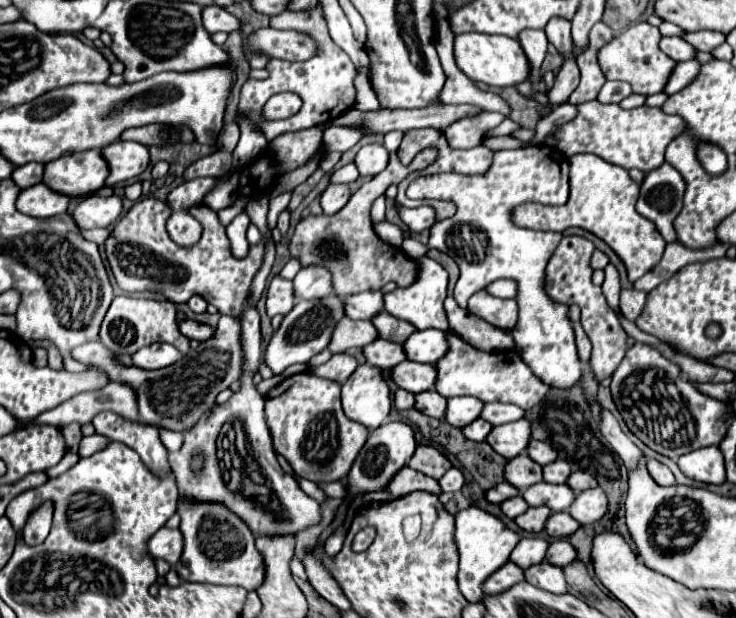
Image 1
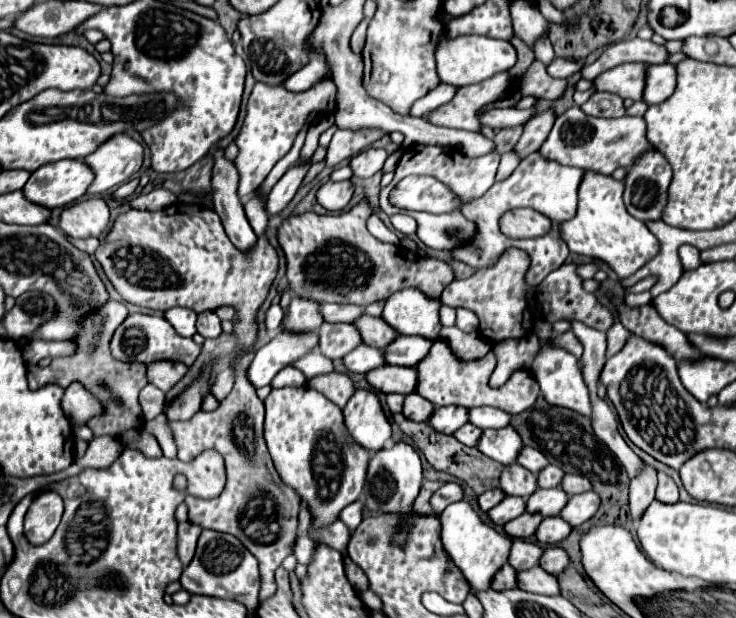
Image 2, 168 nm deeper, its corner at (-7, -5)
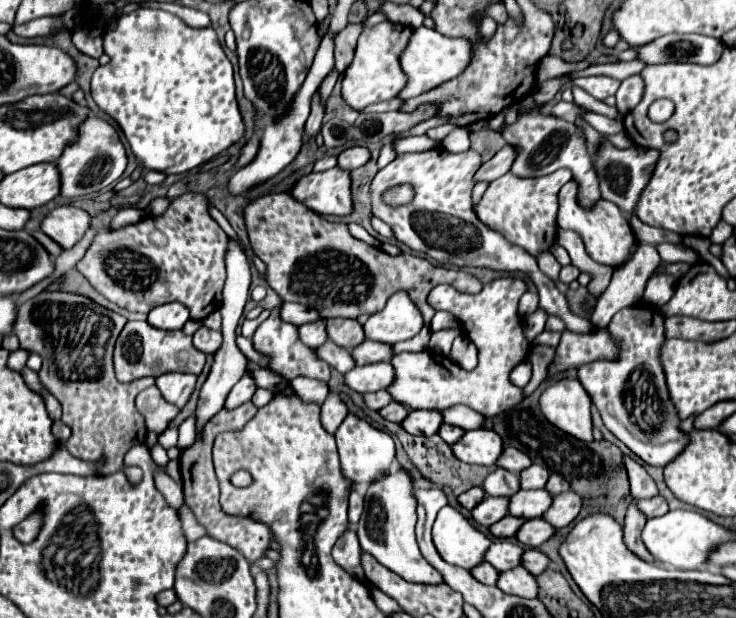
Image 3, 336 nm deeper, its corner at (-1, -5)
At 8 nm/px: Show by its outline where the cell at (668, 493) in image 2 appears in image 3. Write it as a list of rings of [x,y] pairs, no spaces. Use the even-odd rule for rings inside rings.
[[[655,496],[649,500],[639,500],[637,506],[641,508],[641,512],[645,512],[647,518],[657,518],[657,516],[663,516],[665,512],[669,512],[669,506],[667,506],[665,498],[661,498],[661,496]]]

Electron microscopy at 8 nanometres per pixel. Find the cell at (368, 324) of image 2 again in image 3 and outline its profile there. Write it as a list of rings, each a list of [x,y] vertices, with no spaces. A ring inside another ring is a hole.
[[[331,318],[331,320],[325,320],[325,326],[327,326],[329,340],[335,342],[337,346],[355,348],[355,346],[359,346],[365,340],[363,326],[357,320],[351,320],[351,318],[345,318],[345,320],[343,318]]]

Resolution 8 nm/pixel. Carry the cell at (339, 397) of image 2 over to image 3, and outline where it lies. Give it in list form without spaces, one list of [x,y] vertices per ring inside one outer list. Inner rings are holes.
[[[329,392],[325,404],[321,406],[321,424],[329,434],[335,434],[337,428],[341,426],[341,420],[347,416],[347,406],[341,402],[339,394]]]

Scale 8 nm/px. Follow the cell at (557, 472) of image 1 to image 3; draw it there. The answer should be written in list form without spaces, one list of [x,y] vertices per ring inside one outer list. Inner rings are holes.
[[[533,464],[529,468],[525,468],[521,474],[519,474],[519,484],[523,490],[529,490],[529,488],[543,488],[545,482],[549,478],[549,470],[545,470],[543,466],[539,464]]]

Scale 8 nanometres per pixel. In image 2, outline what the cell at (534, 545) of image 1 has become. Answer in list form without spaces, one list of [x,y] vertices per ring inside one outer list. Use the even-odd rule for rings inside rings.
[[[513,540],[511,546],[511,554],[509,554],[509,564],[521,572],[521,570],[529,570],[533,566],[539,564],[539,558],[543,556],[543,546],[529,542],[529,540]]]

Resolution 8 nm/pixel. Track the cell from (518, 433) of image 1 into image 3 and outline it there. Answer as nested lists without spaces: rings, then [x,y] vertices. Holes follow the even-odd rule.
[[[477,428],[467,430],[461,440],[457,440],[451,446],[453,454],[467,464],[481,464],[481,466],[493,466],[503,450],[503,442],[493,430]]]

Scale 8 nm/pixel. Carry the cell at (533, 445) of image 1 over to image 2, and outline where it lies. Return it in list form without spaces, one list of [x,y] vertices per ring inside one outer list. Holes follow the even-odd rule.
[[[523,448],[521,450],[521,454],[519,454],[519,458],[517,458],[517,462],[521,464],[521,466],[525,466],[525,468],[529,468],[531,472],[541,472],[547,464],[549,464],[549,460],[543,456],[543,452],[539,452],[539,450],[535,450],[535,448]]]

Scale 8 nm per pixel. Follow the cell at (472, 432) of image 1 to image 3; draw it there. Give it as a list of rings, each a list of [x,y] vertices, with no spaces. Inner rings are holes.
[[[443,424],[441,428],[439,428],[439,432],[437,432],[447,444],[453,444],[453,442],[457,442],[461,436],[463,436],[463,430],[461,428],[457,428],[457,426],[449,426],[449,424]]]

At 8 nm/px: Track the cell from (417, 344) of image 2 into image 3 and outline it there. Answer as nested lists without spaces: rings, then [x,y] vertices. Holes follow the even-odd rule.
[[[365,340],[357,348],[351,350],[351,356],[353,356],[357,366],[385,362],[385,360],[391,360],[391,346],[389,344],[381,344],[381,342]]]

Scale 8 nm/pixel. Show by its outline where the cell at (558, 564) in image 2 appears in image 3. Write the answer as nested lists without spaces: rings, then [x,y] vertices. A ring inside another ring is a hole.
[[[527,548],[525,556],[521,556],[521,566],[533,576],[539,576],[547,568],[547,564],[549,564],[549,558],[535,548]]]

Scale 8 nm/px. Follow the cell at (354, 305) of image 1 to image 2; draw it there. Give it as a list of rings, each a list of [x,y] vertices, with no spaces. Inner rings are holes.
[[[323,304],[321,306],[325,322],[353,322],[365,314],[365,306],[357,304]]]

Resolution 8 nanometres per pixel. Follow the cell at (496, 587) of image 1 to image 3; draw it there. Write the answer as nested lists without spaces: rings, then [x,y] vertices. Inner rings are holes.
[[[481,562],[481,564],[477,564],[477,568],[471,568],[469,572],[481,584],[495,584],[499,578],[499,572],[489,562]]]

